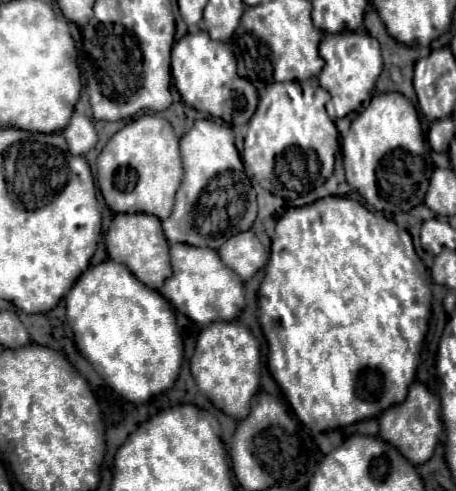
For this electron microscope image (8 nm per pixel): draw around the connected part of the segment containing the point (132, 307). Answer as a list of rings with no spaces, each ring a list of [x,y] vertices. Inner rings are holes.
[[[108,259],[84,271],[66,295],[66,315],[78,351],[88,359],[88,363],[106,381],[106,385],[126,401],[146,403],[150,397],[170,389],[178,379],[184,357],[184,343],[176,327],[174,309],[158,291],[150,291],[144,283],[138,283],[138,279],[134,279],[134,275],[130,275],[130,271],[122,267],[122,263],[114,263],[112,259]]]

